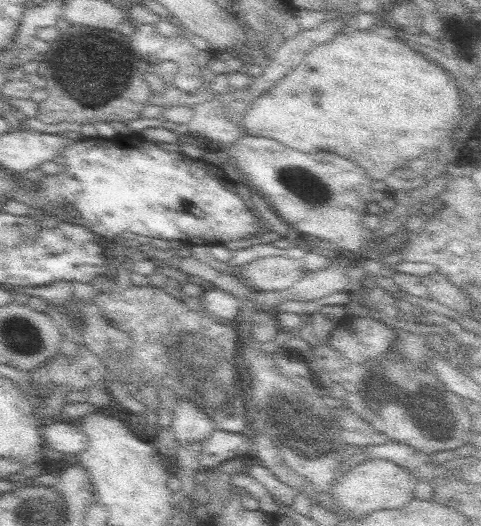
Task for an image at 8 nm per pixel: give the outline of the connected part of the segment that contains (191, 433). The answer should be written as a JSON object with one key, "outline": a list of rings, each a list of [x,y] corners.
{"outline":[[[179,398],[173,413],[172,429],[179,444],[205,440],[216,429],[215,421],[193,399]]]}

